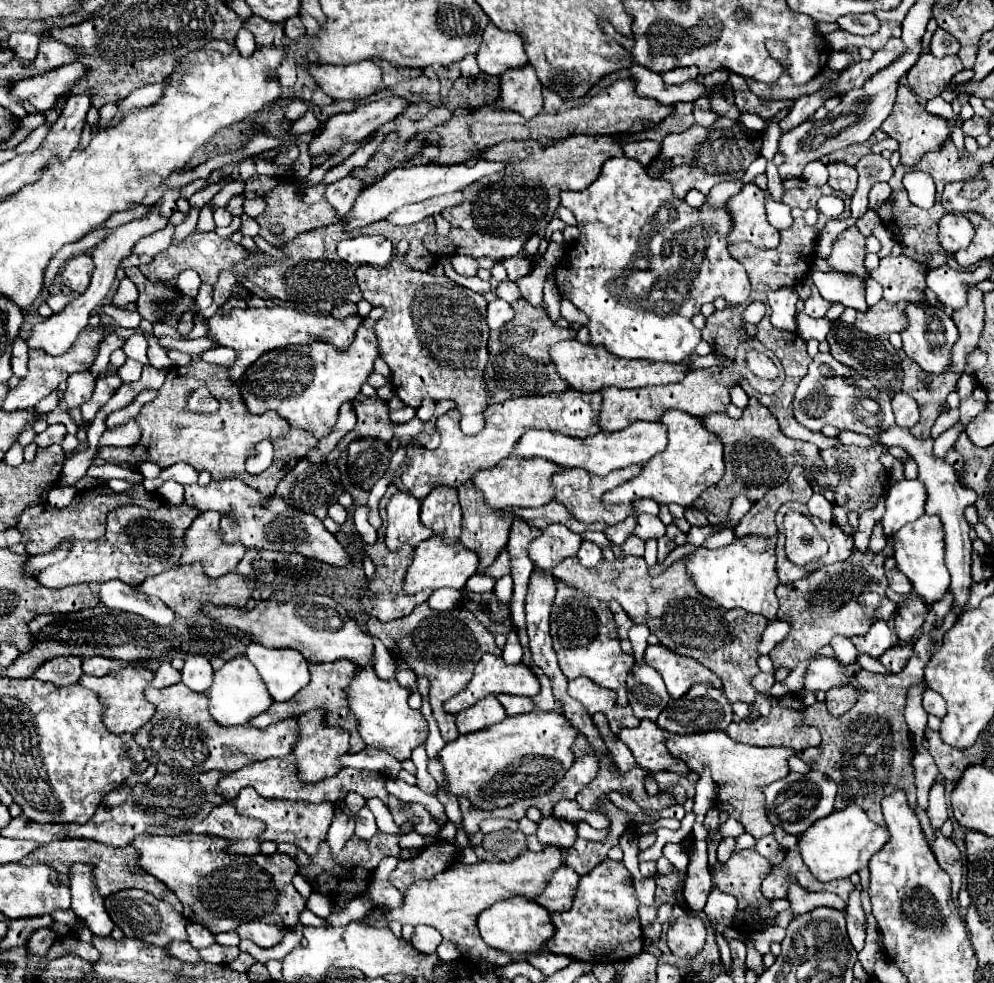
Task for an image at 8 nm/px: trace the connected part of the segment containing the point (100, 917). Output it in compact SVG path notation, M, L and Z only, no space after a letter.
M75 863L71 867L71 909L95 937L108 936L115 924L105 911L103 897L97 895L91 867Z

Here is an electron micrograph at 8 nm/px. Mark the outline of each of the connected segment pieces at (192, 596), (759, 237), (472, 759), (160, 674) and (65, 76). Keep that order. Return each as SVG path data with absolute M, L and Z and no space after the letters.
M183 565L177 569L169 569L165 573L159 573L155 577L147 577L141 585L135 587L137 591L157 597L161 599L175 615L181 615L183 619L193 619L195 615L203 613L203 605L205 603L213 603L213 605L231 605L231 607L239 607L243 609L245 603L251 599L251 589L245 581L243 575L237 573L227 573L221 579L207 579L203 575L203 569L199 565Z
M747 183L737 195L727 201L727 209L731 211L733 221L727 243L749 241L759 249L775 249L779 245L779 231L769 225L763 201L765 191L753 183Z
M553 711L507 717L503 723L495 723L483 731L459 735L437 755L445 775L443 787L455 797L469 799L473 807L483 811L509 807L515 801L543 795L559 783L573 765L571 745L575 735L575 729L567 727L565 717Z
M161 663L161 665L153 671L151 687L163 689L163 687L169 687L169 685L179 683L179 681L181 681L181 673L179 673L177 669L173 669L171 663Z
M67 63L63 67L51 69L49 73L21 79L11 87L11 99L13 101L29 101L35 109L47 107L51 109L57 101L57 95L69 93L71 87L87 75L87 67L83 63Z

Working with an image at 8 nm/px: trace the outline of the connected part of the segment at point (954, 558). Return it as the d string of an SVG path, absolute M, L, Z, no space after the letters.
M889 427L887 431L883 431L877 441L885 447L901 447L907 451L907 455L911 459L915 459L915 463L919 465L919 481L923 483L923 487L927 489L927 503L925 503L925 513L927 515L937 515L945 527L945 561L947 561L947 569L951 573L951 591L955 593L955 603L957 605L965 605L969 599L969 587L973 583L971 579L971 539L969 539L969 523L965 521L965 507L975 503L975 491L963 487L957 481L955 469L945 461L933 455L933 439L915 439L915 435L911 435L911 431L907 427Z

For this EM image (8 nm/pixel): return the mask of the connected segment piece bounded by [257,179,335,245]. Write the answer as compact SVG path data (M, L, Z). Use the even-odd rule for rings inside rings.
M279 181L279 185L269 191L265 195L265 201L267 201L267 209L263 215L257 217L257 223L261 225L261 237L267 239L271 245L279 245L279 243L285 243L289 239L293 239L295 235L299 233L305 233L309 229L317 229L317 227L325 227L325 225L331 225L335 221L335 215L333 215L333 207L327 203L327 201L321 201L321 203L315 203L313 207L307 207L305 203L299 201L299 195L297 191L293 189L293 183L291 181ZM271 225L281 225L283 227L283 233L281 235L273 235L269 229Z

